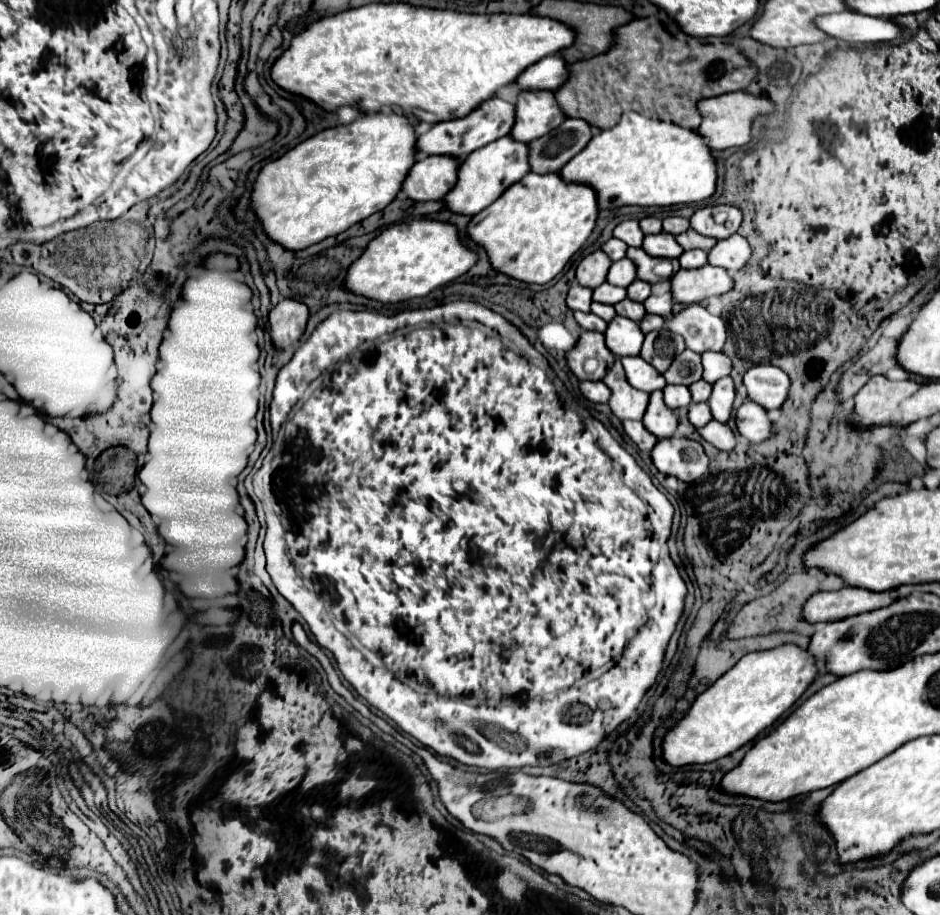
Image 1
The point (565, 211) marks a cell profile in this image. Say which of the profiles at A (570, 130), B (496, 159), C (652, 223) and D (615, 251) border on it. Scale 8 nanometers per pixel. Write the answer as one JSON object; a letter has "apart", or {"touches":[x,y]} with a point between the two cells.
{"A":{"touches":[544,173]},"B":{"touches":[502,193]},"C":"apart","D":"apart"}

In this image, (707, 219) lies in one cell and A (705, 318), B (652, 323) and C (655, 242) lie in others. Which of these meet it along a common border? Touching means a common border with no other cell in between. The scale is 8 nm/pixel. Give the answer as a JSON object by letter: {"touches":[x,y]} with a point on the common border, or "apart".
{"A":"apart","B":"apart","C":"apart"}

